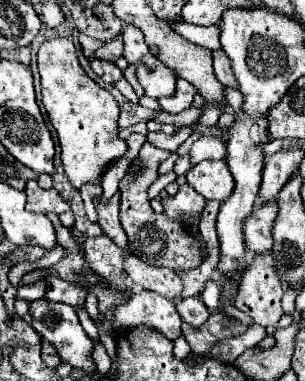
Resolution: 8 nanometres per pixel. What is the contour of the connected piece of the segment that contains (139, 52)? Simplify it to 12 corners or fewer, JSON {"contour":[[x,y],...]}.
{"contour":[[123,29],[123,57],[145,95],[173,93],[177,77],[151,55],[143,33]]}

